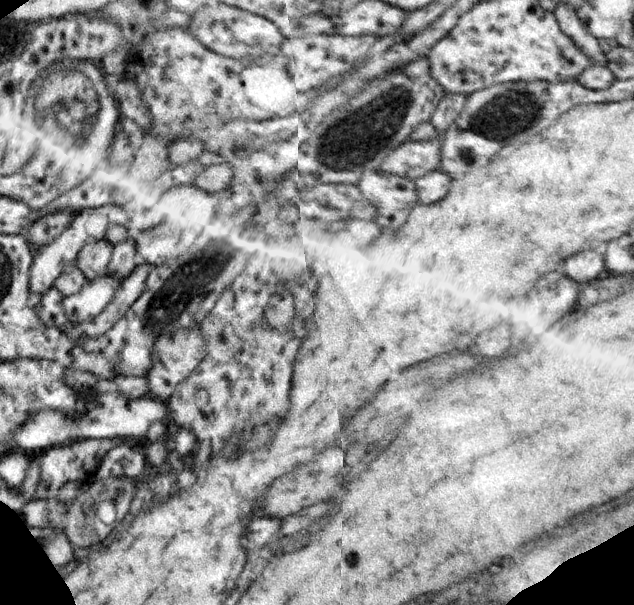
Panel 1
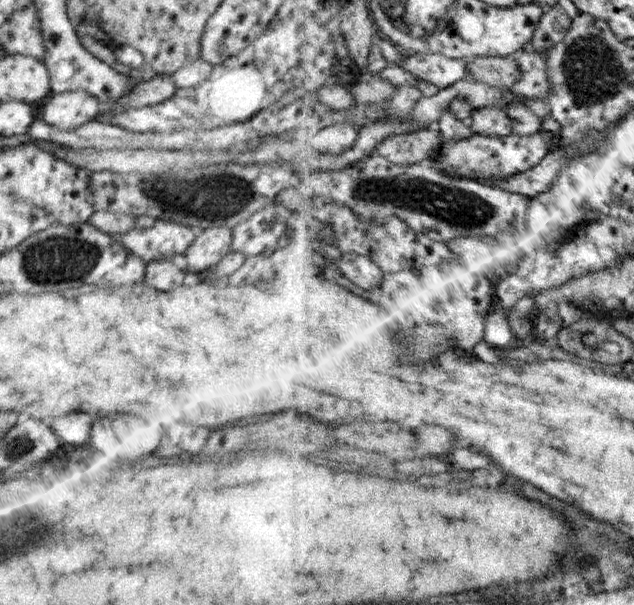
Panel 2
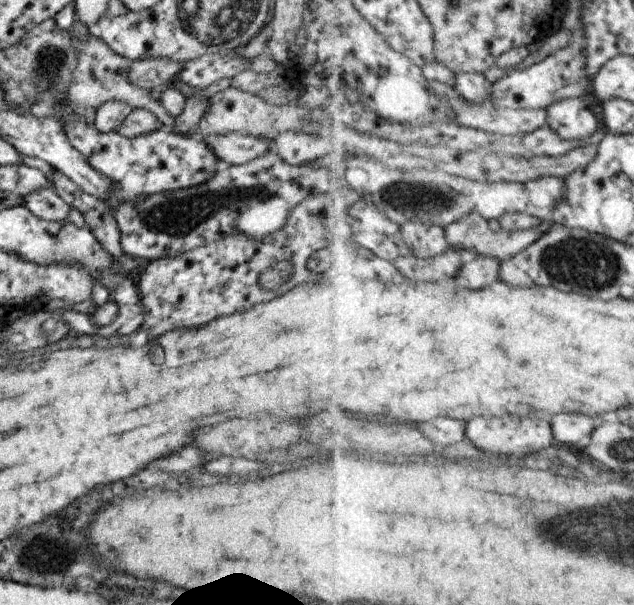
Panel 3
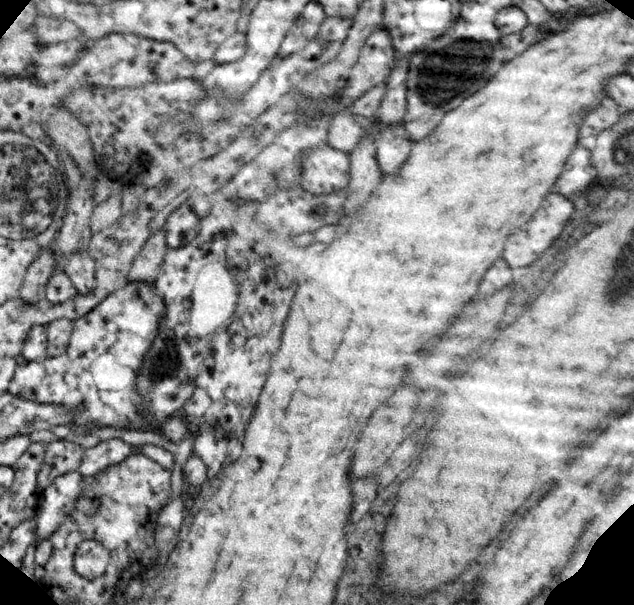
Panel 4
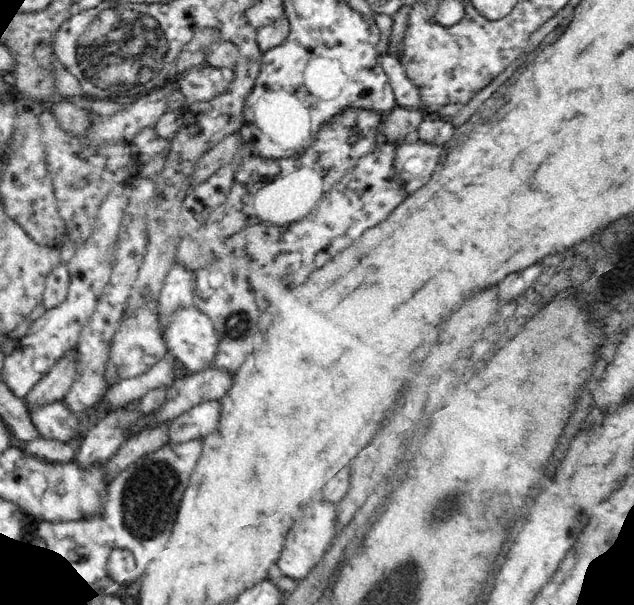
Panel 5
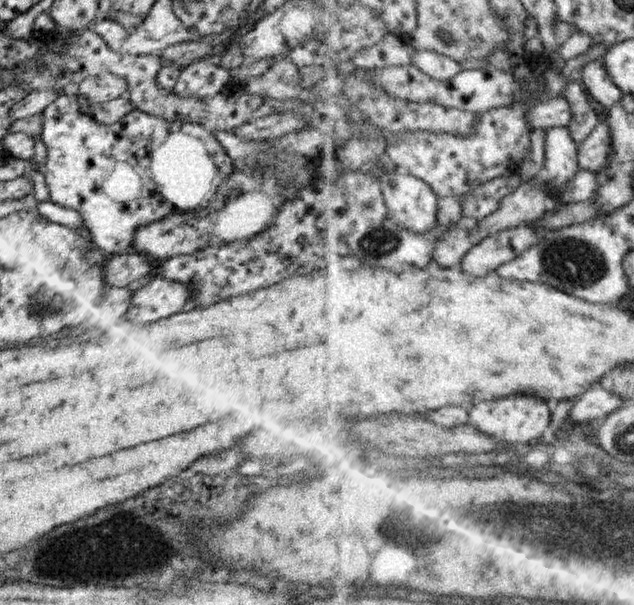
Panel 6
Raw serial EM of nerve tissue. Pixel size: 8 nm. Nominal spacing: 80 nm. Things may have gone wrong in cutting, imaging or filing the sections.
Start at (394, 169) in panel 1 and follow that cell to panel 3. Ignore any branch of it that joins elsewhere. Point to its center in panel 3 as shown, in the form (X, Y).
(473, 234)

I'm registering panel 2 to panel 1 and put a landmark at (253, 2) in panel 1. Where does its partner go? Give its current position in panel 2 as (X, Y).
(202, 11)

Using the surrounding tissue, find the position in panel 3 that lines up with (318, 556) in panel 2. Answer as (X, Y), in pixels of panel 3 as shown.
(309, 552)

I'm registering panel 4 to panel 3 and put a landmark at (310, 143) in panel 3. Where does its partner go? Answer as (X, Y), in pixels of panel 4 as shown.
(188, 209)

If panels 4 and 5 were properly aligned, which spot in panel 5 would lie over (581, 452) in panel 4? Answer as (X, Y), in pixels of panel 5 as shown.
(535, 509)

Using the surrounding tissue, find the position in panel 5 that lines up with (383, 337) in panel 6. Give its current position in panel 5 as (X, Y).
(317, 379)

